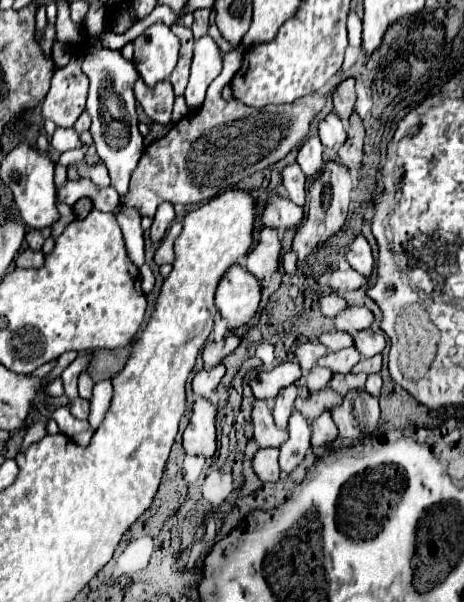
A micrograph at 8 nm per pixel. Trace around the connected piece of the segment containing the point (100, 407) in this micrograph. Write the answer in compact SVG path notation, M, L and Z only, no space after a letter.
M99 381L93 387L93 395L89 399L90 414L88 421L93 429L97 429L103 421L103 415L106 414L111 401L111 383L109 381Z

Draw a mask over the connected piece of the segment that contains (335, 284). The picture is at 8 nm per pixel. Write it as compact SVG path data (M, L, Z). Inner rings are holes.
M333 269L329 275L329 287L335 291L355 291L361 285L367 283L365 277L361 277L357 271L353 269Z

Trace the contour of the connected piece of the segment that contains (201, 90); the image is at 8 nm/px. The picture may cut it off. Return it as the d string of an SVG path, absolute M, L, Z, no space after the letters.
M209 35L195 39L191 77L183 95L189 111L197 109L203 103L207 87L219 73L221 73L221 51L217 43Z

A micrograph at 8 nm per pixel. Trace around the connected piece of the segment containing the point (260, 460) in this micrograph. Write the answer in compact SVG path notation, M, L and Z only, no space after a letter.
M259 449L253 455L253 471L261 481L279 481L279 465L277 465L277 449Z

